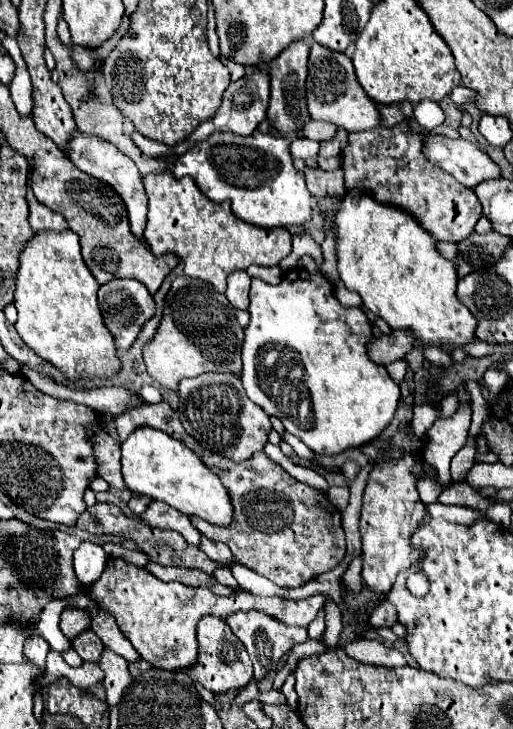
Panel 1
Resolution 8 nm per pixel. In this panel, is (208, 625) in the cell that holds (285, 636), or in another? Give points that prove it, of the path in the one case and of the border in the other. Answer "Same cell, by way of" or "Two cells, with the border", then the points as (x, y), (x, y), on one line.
Two cells, with the border (225, 619), (232, 633), (244, 644), (252, 660), (253, 677)

